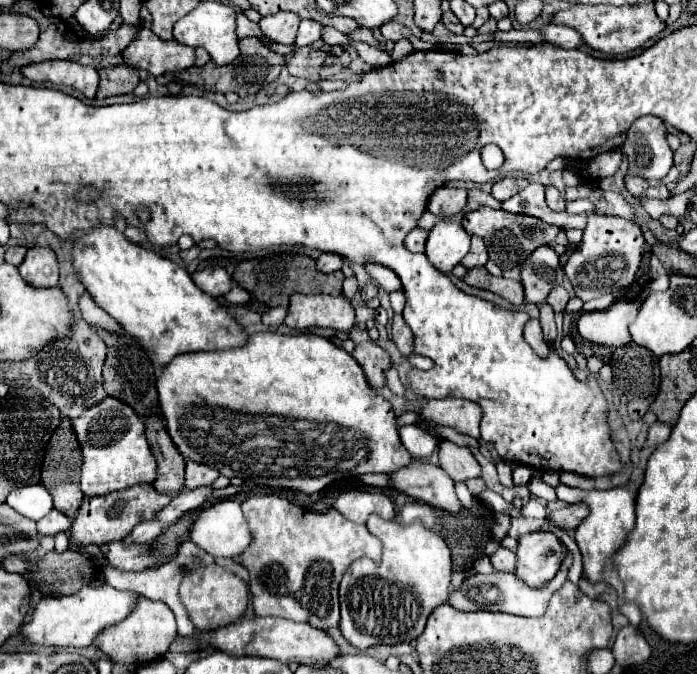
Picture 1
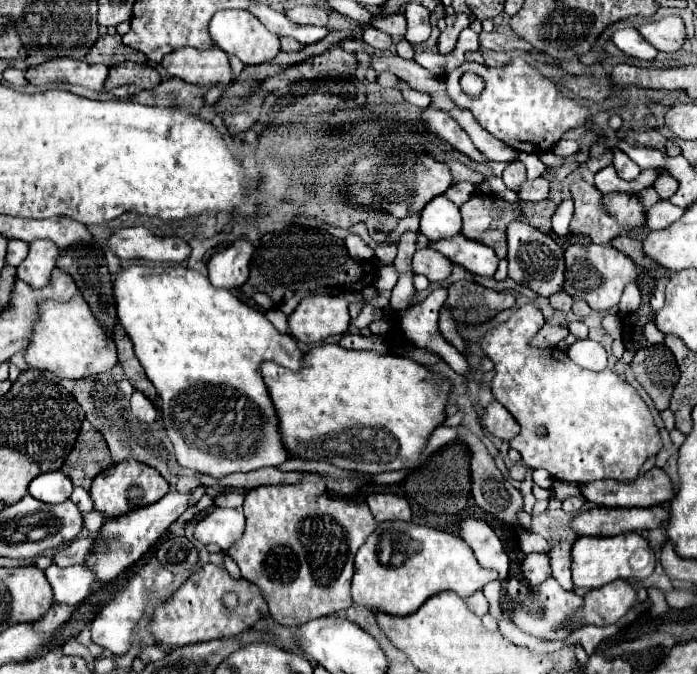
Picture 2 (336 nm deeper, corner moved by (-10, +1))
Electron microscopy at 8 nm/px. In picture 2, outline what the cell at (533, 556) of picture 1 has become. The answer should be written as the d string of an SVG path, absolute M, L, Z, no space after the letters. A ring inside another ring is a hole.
M595 507L579 513L571 527L577 535L611 537L617 533L633 533L643 529L657 529L669 519L669 511L663 507L651 509L607 509Z

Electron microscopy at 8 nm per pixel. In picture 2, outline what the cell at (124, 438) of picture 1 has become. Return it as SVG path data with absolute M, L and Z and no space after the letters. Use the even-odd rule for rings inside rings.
M133 391L133 395L131 395L131 411L143 423L153 423L157 419L157 407L141 391Z

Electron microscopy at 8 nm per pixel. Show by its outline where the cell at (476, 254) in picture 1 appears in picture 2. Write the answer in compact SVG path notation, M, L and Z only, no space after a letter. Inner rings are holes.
M457 235L451 239L429 241L429 247L443 253L453 263L465 267L473 275L493 277L497 271L497 265L499 265L499 257L495 255L495 251L491 247L465 239L463 235Z

